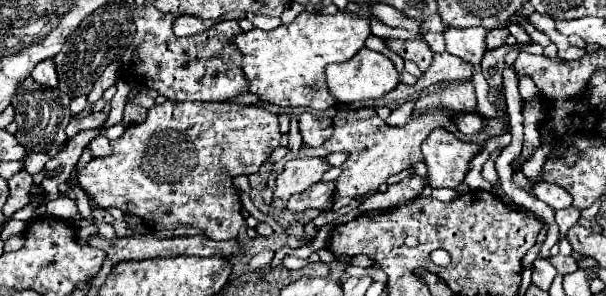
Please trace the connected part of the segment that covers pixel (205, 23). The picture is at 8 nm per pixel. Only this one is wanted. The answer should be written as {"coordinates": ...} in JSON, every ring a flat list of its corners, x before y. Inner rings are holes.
{"coordinates":[[179,16,173,24,173,32,175,36,195,36,195,34,201,34,205,32,207,28,211,28,217,20,201,20,201,18,195,18,195,16]]}

